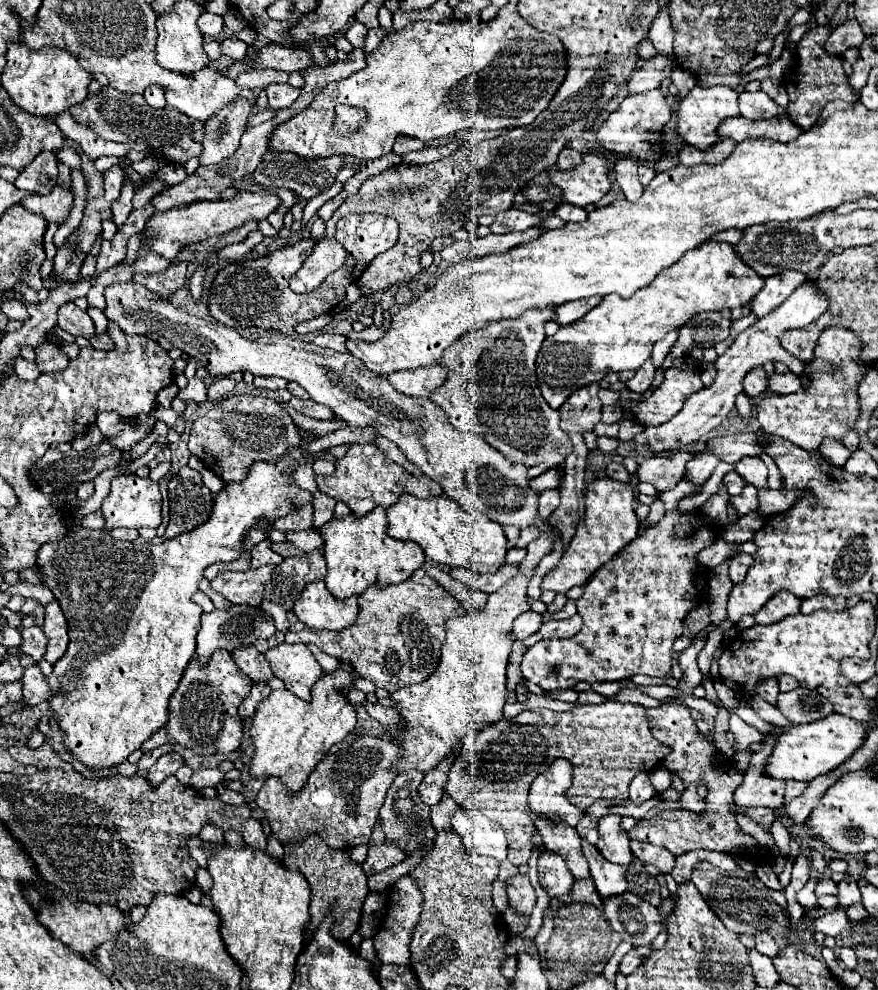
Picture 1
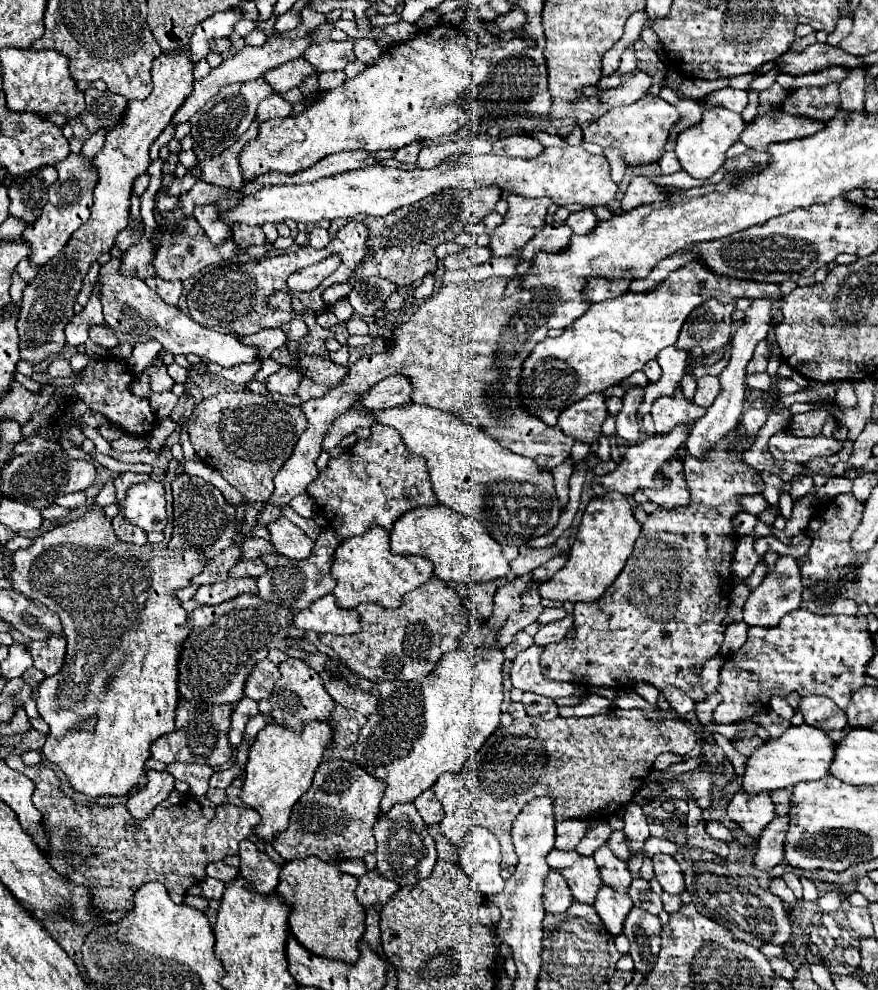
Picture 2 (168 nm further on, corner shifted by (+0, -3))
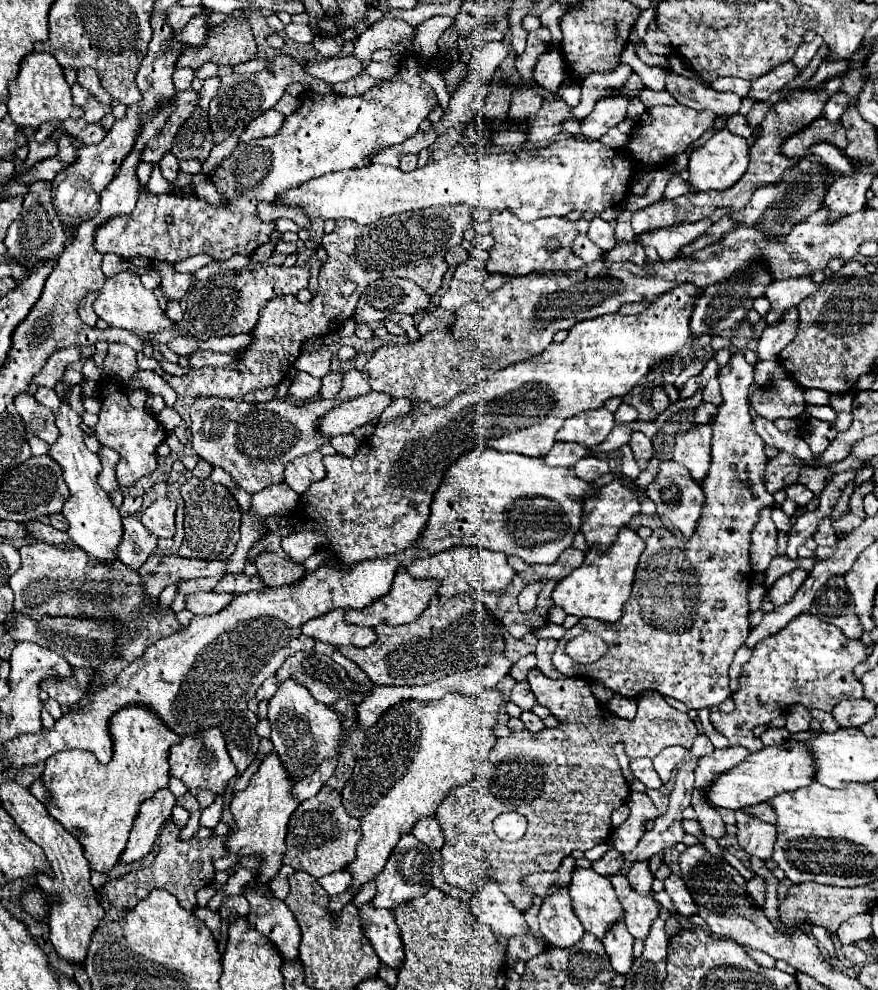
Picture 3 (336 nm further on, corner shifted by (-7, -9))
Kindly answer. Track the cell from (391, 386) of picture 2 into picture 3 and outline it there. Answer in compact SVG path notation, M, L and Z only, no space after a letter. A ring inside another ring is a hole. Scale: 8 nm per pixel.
M369 392L363 396L357 396L353 400L343 402L341 406L327 412L327 416L321 420L321 434L323 436L339 436L339 434L351 434L355 428L369 424L371 420L379 418L387 406L391 406L389 394Z

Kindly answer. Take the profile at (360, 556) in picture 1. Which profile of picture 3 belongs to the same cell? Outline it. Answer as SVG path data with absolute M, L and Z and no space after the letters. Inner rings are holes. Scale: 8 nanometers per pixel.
M403 566L397 568L397 576L393 580L393 588L389 594L377 598L375 602L371 602L367 608L361 610L347 610L345 620L349 624L359 624L359 626L377 626L381 622L385 624L407 624L413 622L427 606L429 606L429 598L437 592L439 588L439 580L415 580L407 574L407 570Z

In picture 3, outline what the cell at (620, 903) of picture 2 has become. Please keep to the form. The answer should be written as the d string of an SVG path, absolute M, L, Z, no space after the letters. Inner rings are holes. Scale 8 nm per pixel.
M623 920L607 932L603 938L603 946L611 958L611 966L617 974L627 974L633 964L633 936L627 932L627 926Z

